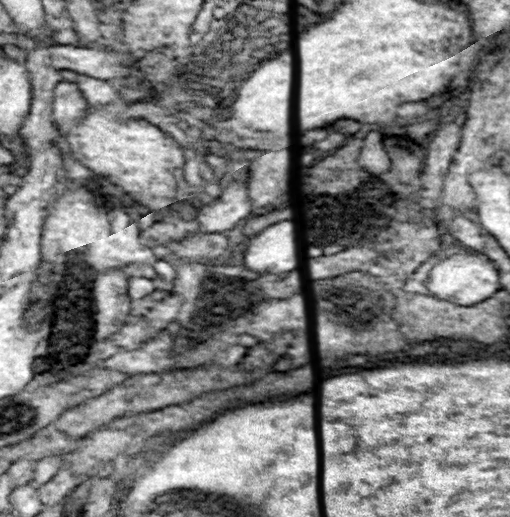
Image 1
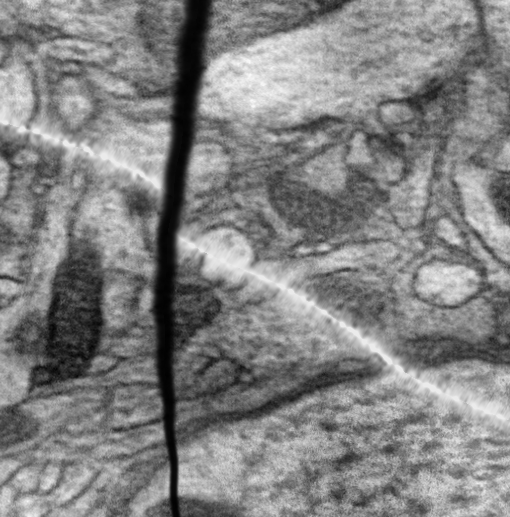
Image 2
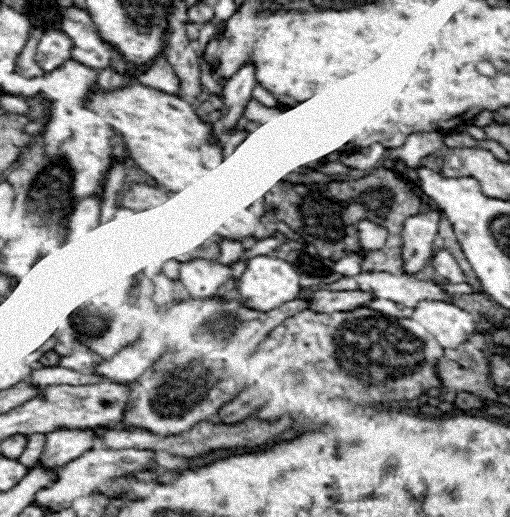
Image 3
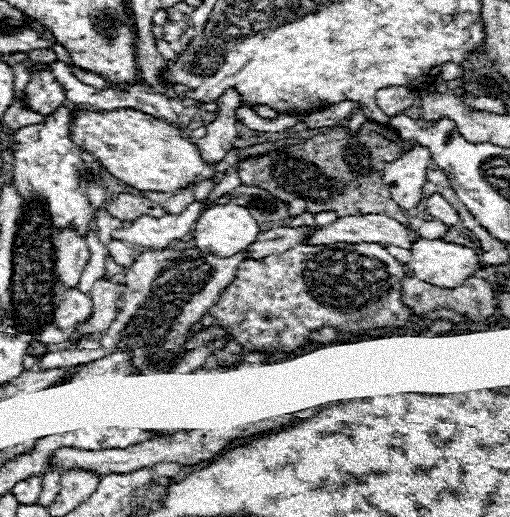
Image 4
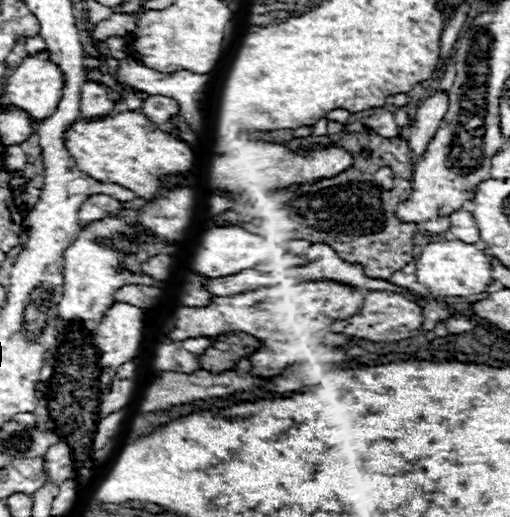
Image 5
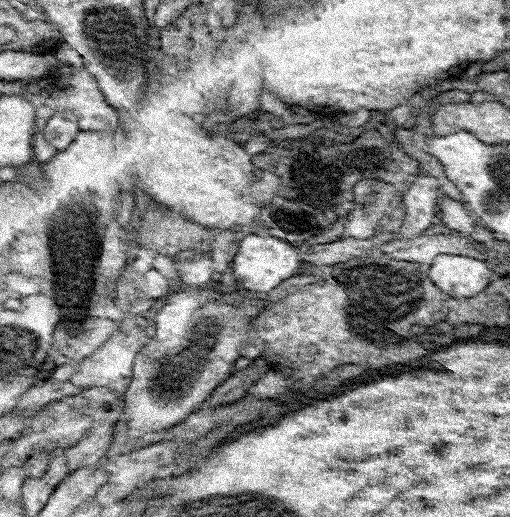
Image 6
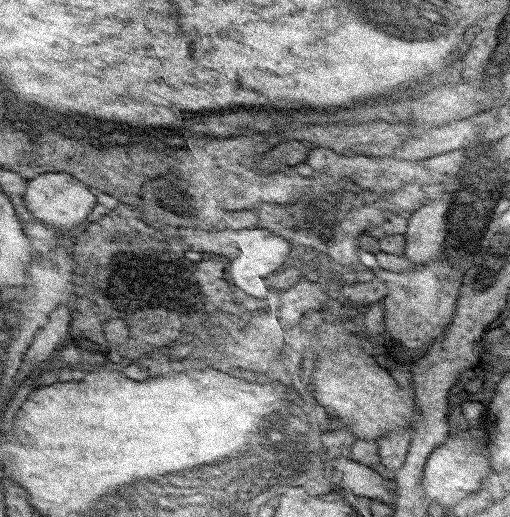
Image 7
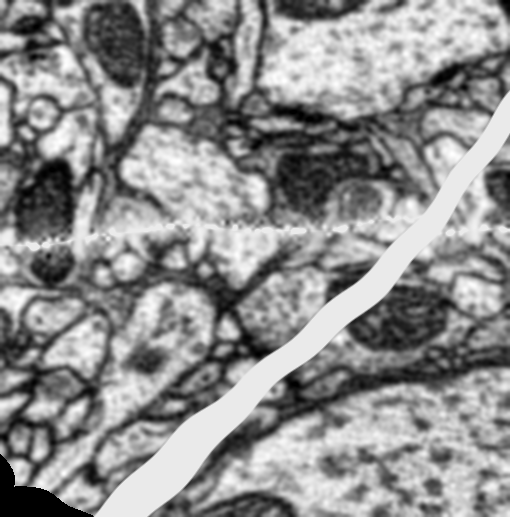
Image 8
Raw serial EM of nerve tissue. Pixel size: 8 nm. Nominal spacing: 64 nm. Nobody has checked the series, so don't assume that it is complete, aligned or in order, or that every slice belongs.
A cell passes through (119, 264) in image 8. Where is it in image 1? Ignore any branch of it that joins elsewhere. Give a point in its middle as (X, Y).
(166, 272)

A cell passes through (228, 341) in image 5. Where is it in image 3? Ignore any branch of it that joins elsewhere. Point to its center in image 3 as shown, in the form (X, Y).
(249, 403)

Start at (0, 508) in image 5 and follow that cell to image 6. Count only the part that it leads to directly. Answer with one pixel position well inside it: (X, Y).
(10, 486)

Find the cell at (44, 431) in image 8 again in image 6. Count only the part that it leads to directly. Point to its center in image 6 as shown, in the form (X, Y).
(58, 469)

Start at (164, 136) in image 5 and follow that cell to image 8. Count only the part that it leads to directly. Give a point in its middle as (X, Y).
(190, 175)

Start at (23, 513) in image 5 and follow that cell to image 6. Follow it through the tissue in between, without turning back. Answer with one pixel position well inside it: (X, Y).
(36, 466)

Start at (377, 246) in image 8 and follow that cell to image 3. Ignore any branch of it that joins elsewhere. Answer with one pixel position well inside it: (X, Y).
(322, 302)

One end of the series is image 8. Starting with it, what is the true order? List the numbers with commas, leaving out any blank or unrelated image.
8, 6, 3, 4, 2, 1, 7, 5

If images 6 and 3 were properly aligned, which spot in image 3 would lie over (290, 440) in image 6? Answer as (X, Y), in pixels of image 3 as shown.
(281, 470)

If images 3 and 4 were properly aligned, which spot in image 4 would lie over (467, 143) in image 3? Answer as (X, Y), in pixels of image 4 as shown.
(443, 93)

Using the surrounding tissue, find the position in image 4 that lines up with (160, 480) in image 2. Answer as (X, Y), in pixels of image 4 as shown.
(162, 499)

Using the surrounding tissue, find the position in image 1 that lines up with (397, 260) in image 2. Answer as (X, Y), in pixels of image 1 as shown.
(410, 260)

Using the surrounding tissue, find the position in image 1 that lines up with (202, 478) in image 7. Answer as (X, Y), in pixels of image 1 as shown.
(270, 45)

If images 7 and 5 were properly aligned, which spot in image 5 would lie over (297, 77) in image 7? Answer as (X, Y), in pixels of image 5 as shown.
(240, 441)

